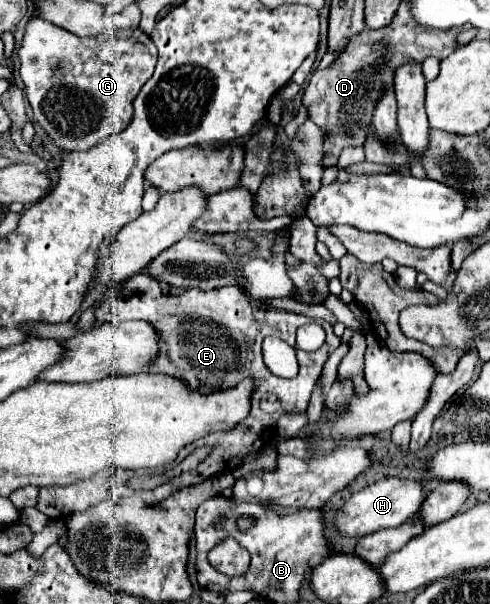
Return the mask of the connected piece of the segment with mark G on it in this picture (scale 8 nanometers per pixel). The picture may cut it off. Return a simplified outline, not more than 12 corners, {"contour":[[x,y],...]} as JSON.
{"contour":[[27,21],[17,57],[61,149],[121,133],[153,75],[141,29]]}

